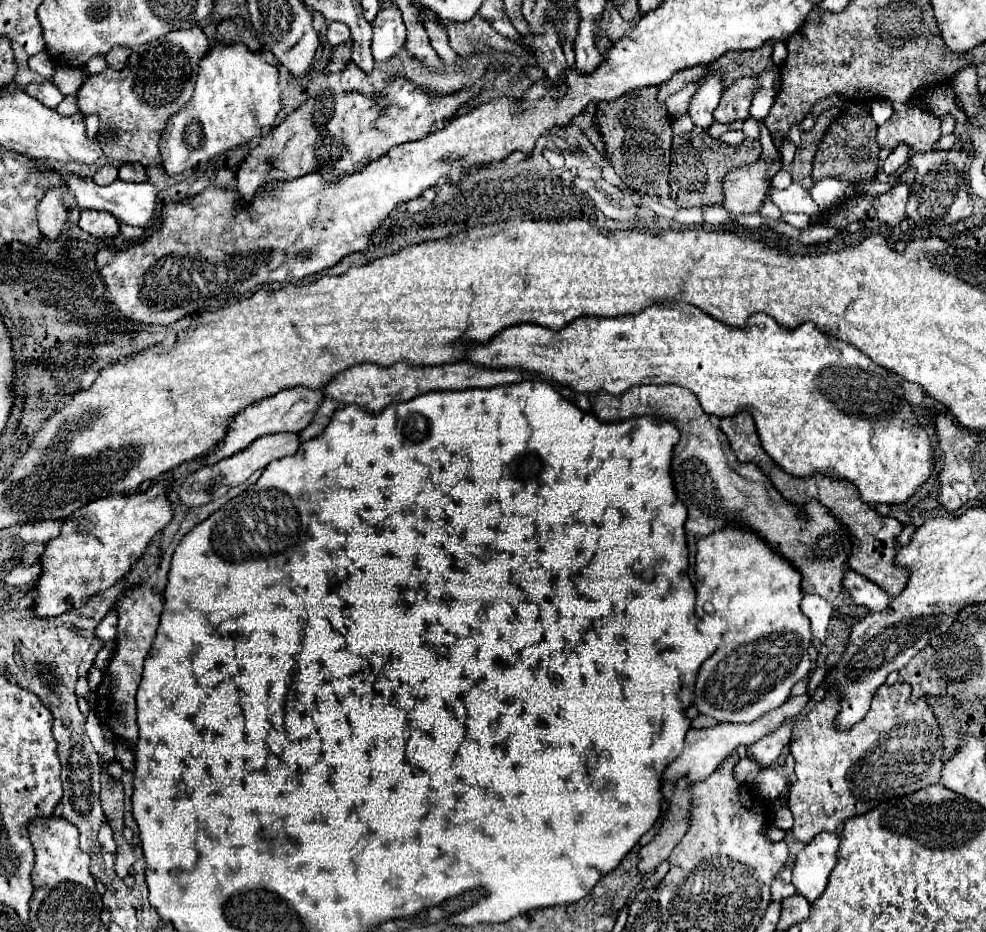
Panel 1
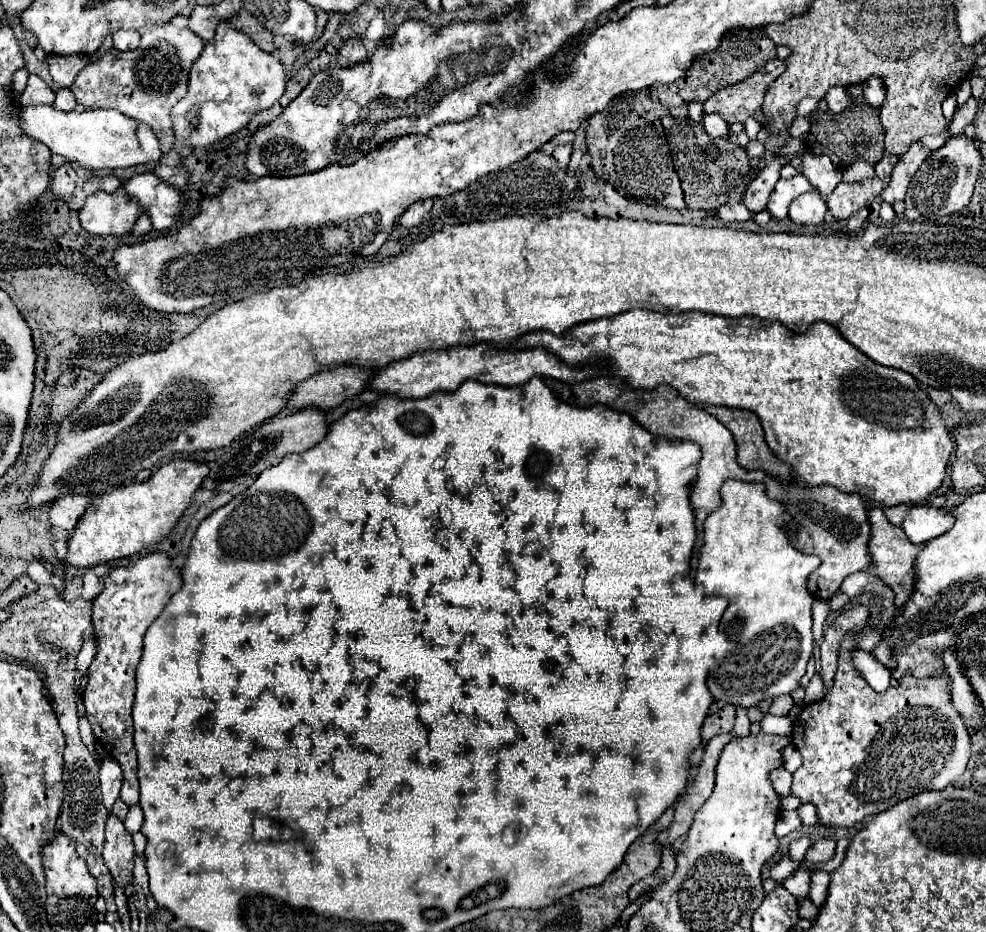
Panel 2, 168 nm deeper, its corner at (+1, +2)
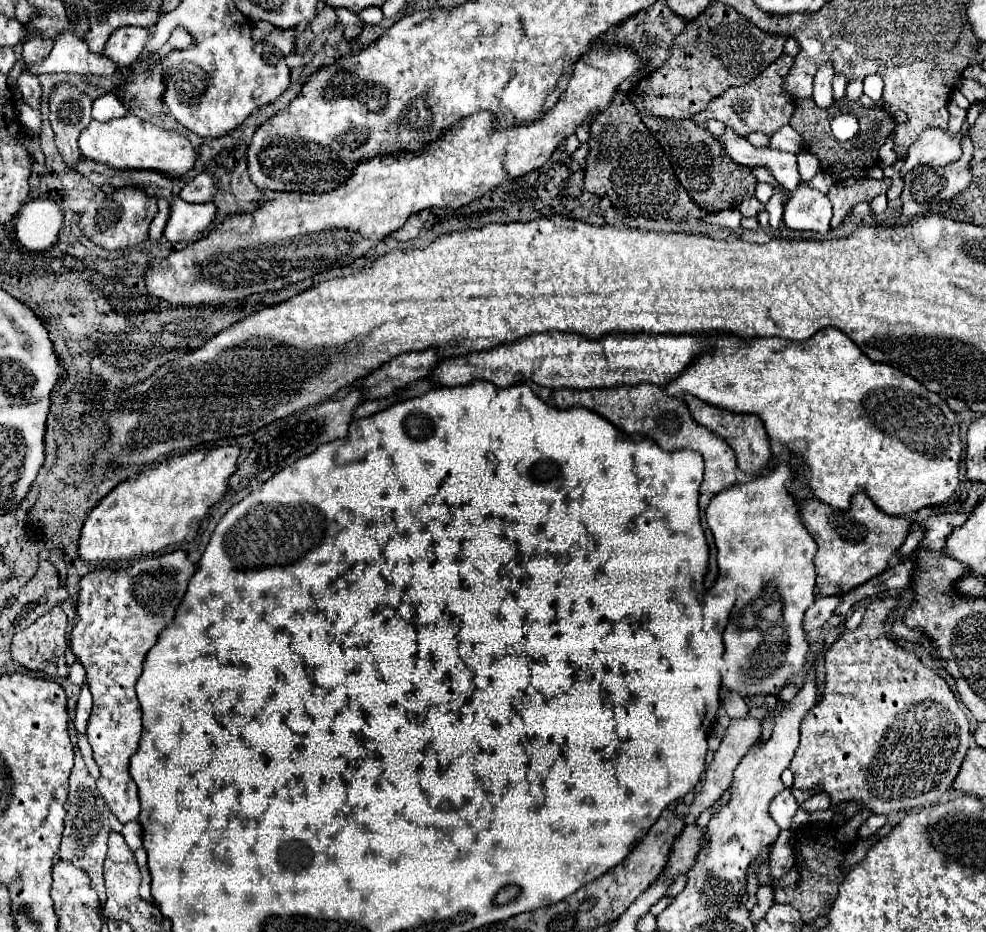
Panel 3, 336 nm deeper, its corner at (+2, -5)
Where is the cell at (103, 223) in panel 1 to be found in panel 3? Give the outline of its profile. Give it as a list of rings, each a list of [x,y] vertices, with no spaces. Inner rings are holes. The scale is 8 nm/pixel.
[[[120,187],[112,195],[98,193],[90,199],[86,211],[80,217],[80,229],[94,245],[100,245],[110,251],[124,249],[148,239],[148,227],[156,211],[158,211],[156,199],[148,197],[144,191],[136,187]]]

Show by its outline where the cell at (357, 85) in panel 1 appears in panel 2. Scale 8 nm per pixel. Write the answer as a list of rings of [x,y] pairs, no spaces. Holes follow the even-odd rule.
[[[357,36],[345,40],[343,46],[339,48],[339,64],[341,66],[351,66],[355,62],[363,62],[365,58],[367,58],[367,50]]]

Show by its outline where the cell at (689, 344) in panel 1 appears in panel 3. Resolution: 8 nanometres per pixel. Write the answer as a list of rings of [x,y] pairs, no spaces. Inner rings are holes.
[[[826,327],[818,333],[814,333],[810,339],[806,341],[790,341],[790,339],[780,339],[780,337],[758,337],[758,339],[742,339],[736,337],[732,333],[708,333],[706,335],[706,347],[694,357],[694,361],[680,373],[676,375],[676,379],[672,379],[670,383],[662,385],[662,389],[672,395],[672,397],[684,397],[684,395],[694,395],[706,403],[712,403],[720,409],[732,411],[732,413],[754,413],[762,419],[766,433],[770,439],[780,441],[782,445],[786,445],[792,453],[802,453],[806,467],[810,469],[810,491],[816,499],[820,499],[822,503],[834,505],[836,509],[848,509],[850,507],[850,497],[856,493],[866,493],[878,509],[882,509],[888,515],[906,515],[906,513],[914,513],[922,507],[934,507],[934,505],[942,505],[946,503],[960,487],[960,457],[962,457],[962,439],[960,439],[960,427],[956,421],[956,415],[950,411],[950,407],[946,405],[944,397],[940,397],[938,393],[930,393],[928,389],[924,389],[922,383],[918,383],[916,379],[904,375],[902,371],[884,365],[884,363],[876,363],[870,361],[840,329],[834,327]]]

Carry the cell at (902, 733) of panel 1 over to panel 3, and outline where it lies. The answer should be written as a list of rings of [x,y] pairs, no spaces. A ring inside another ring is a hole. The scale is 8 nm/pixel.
[[[874,599],[866,607],[862,623],[854,631],[844,631],[834,641],[834,645],[826,653],[826,691],[824,691],[824,697],[822,697],[822,701],[816,707],[812,707],[806,713],[806,719],[802,721],[802,731],[800,731],[800,745],[798,745],[796,755],[794,755],[792,763],[790,763],[790,769],[794,771],[794,787],[796,789],[800,789],[800,791],[818,789],[820,793],[826,793],[830,797],[830,809],[834,811],[834,817],[832,817],[834,825],[844,825],[844,821],[848,817],[844,813],[838,813],[838,809],[840,809],[842,803],[850,803],[850,801],[858,803],[860,811],[868,811],[872,815],[890,815],[890,813],[898,813],[898,811],[908,815],[908,813],[920,811],[920,809],[924,809],[928,805],[934,805],[944,793],[948,793],[952,789],[952,783],[954,783],[954,779],[956,779],[956,775],[960,771],[962,759],[968,753],[970,723],[968,723],[964,707],[958,705],[950,685],[934,669],[924,667],[922,661],[914,653],[908,653],[906,649],[900,649],[890,639],[890,635],[886,633],[886,619],[894,613],[896,605],[898,605],[896,599]]]

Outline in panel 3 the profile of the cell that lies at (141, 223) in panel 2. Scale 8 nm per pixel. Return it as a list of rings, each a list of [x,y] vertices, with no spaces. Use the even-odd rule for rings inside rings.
[[[158,201],[158,213],[156,213],[156,217],[152,219],[152,225],[150,225],[150,239],[162,237],[166,219],[168,219],[168,201]]]

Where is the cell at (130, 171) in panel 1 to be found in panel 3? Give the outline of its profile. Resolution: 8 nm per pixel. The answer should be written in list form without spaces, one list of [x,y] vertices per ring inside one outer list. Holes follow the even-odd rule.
[[[200,173],[196,179],[192,179],[188,185],[182,187],[180,197],[188,203],[206,203],[212,201],[216,193],[216,185],[208,173]]]

